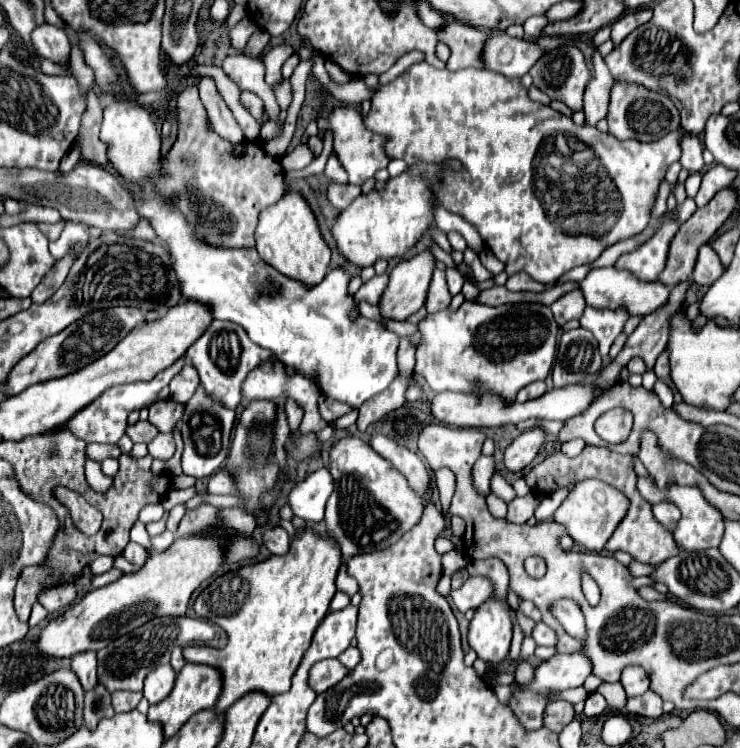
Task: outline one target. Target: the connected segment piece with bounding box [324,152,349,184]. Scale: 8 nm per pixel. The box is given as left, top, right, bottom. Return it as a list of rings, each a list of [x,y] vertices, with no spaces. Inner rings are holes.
[[[334,152],[331,153],[330,158],[324,169],[324,175],[331,181],[338,184],[348,184],[348,175],[337,160]]]

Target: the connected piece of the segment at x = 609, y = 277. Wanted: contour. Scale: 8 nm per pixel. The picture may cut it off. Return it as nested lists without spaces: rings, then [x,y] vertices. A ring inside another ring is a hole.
[[[597,268],[587,274],[585,280],[581,280],[581,292],[585,294],[587,306],[593,308],[609,308],[609,310],[619,310],[623,308],[629,316],[649,316],[651,312],[663,308],[669,302],[669,288],[665,284],[655,282],[645,282],[633,276],[629,270],[623,268]]]

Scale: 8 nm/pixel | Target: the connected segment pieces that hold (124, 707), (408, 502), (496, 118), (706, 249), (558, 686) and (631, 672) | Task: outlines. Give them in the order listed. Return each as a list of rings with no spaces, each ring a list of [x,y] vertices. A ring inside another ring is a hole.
[[[113,692],[111,698],[113,698],[115,712],[131,712],[137,708],[143,694],[141,692]]]
[[[345,436],[333,444],[329,472],[335,488],[325,506],[325,524],[327,536],[339,544],[343,558],[385,550],[421,520],[423,498],[389,460],[383,460],[359,436]]]
[[[419,62],[419,64],[413,64],[411,68],[407,68],[401,76],[397,76],[393,82],[389,82],[389,84],[385,84],[385,86],[381,86],[377,92],[375,92],[375,96],[373,96],[373,100],[371,100],[371,112],[365,116],[365,124],[367,124],[367,128],[371,128],[373,132],[379,132],[379,134],[385,134],[389,140],[387,140],[387,144],[385,144],[385,150],[387,150],[387,156],[389,158],[401,158],[403,156],[403,160],[409,164],[409,166],[413,166],[413,164],[417,164],[417,162],[425,162],[425,164],[439,164],[441,166],[441,180],[435,184],[435,196],[437,196],[437,200],[441,202],[441,206],[443,206],[443,202],[445,202],[445,208],[449,210],[449,212],[453,212],[453,214],[459,214],[463,220],[467,220],[469,224],[473,224],[475,228],[477,228],[477,232],[479,232],[479,236],[483,238],[483,242],[485,242],[485,246],[497,256],[497,260],[501,260],[503,264],[505,264],[505,272],[511,276],[511,274],[517,274],[517,272],[525,272],[525,274],[529,274],[535,282],[539,282],[539,284],[543,284],[543,286],[555,286],[557,284],[557,280],[565,274],[565,272],[569,272],[571,268],[575,268],[575,266],[581,266],[581,264],[589,264],[589,262],[593,262],[593,260],[597,260],[599,256],[601,256],[601,252],[605,250],[605,248],[609,248],[609,246],[613,246],[615,242],[619,242],[619,240],[625,240],[625,238],[631,238],[631,236],[635,236],[635,234],[639,234],[639,232],[643,232],[645,230],[645,226],[649,224],[649,218],[651,218],[651,208],[653,208],[653,204],[655,204],[655,196],[657,196],[657,184],[659,182],[663,182],[663,178],[665,178],[665,174],[667,174],[667,170],[669,170],[669,166],[673,164],[673,162],[677,162],[679,160],[679,136],[683,134],[681,130],[677,130],[677,132],[671,132],[671,134],[667,134],[667,136],[663,136],[663,138],[659,138],[659,140],[655,140],[655,142],[639,142],[639,140],[635,140],[635,138],[631,138],[631,140],[617,140],[615,136],[611,136],[611,134],[603,134],[603,132],[599,132],[597,128],[593,128],[593,126],[575,126],[573,124],[573,120],[571,118],[567,118],[567,116],[563,116],[563,114],[559,114],[559,112],[555,112],[553,108],[549,108],[549,106],[543,106],[543,104],[539,104],[539,102],[533,102],[531,98],[529,98],[529,94],[527,94],[527,88],[523,88],[523,84],[521,84],[521,80],[519,78],[505,78],[503,74],[499,74],[499,72],[491,72],[491,70],[477,70],[477,68],[465,68],[465,70],[457,70],[457,72],[451,72],[451,70],[437,70],[437,68],[433,68],[433,66],[429,66],[427,62]],[[451,160],[459,160],[461,162],[461,170],[457,172],[457,170],[451,170],[449,168],[449,162]]]
[[[707,244],[701,246],[691,280],[699,286],[711,286],[721,274],[723,274],[723,266],[719,264],[719,258],[711,250],[711,246],[707,246]]]
[[[555,654],[553,658],[541,662],[537,668],[535,668],[535,676],[529,684],[517,684],[517,688],[513,690],[511,698],[509,698],[509,708],[513,710],[513,714],[517,716],[519,724],[531,732],[531,730],[537,730],[543,726],[543,712],[545,712],[545,706],[549,704],[549,694],[557,694],[557,692],[563,692],[567,688],[577,688],[577,686],[583,686],[585,678],[591,674],[591,662],[581,656],[581,654]]]
[[[627,666],[621,672],[621,686],[625,688],[627,696],[641,696],[649,690],[649,676],[643,668],[639,666]]]

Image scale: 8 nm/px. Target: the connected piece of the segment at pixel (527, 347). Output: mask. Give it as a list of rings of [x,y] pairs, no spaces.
[[[465,300],[461,304],[461,308],[453,314],[449,310],[443,310],[443,312],[437,312],[437,314],[429,314],[423,322],[419,322],[419,332],[421,332],[421,346],[417,348],[417,364],[415,364],[415,372],[421,374],[427,384],[431,386],[431,390],[435,394],[439,392],[445,392],[445,390],[451,390],[451,392],[491,392],[491,394],[499,394],[499,398],[503,398],[505,402],[515,402],[515,394],[535,382],[535,380],[545,380],[547,374],[551,372],[551,366],[553,366],[553,356],[555,356],[555,346],[557,346],[557,324],[555,324],[555,318],[551,314],[551,308],[549,306],[543,306],[543,304],[503,304],[503,306],[485,306],[485,304],[477,304],[477,302],[471,302],[471,300]]]

